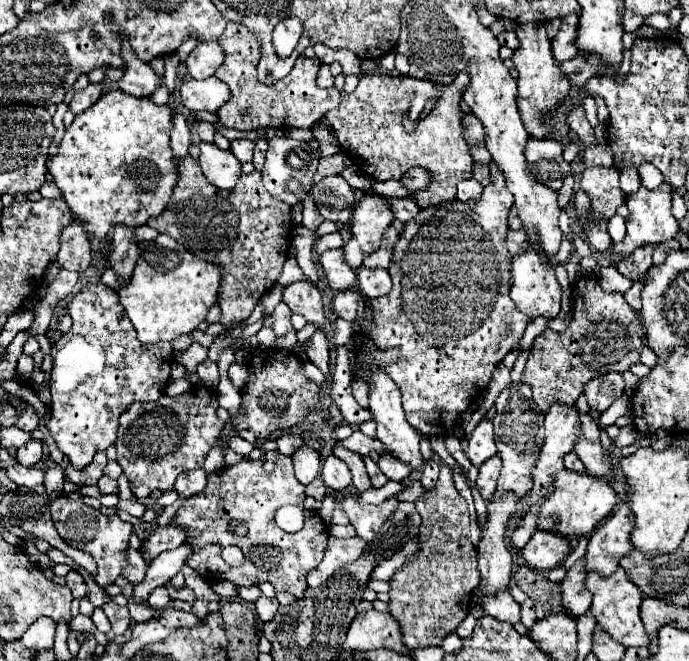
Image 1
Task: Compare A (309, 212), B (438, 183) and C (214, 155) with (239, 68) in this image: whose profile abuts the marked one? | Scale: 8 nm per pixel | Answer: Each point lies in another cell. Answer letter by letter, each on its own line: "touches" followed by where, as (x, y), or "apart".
A: apart
B: touches (333, 108)
C: apart

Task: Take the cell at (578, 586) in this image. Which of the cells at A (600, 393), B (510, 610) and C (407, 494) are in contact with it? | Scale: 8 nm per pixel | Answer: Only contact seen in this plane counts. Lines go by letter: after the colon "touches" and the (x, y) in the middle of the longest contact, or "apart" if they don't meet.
A: apart
B: apart
C: apart

